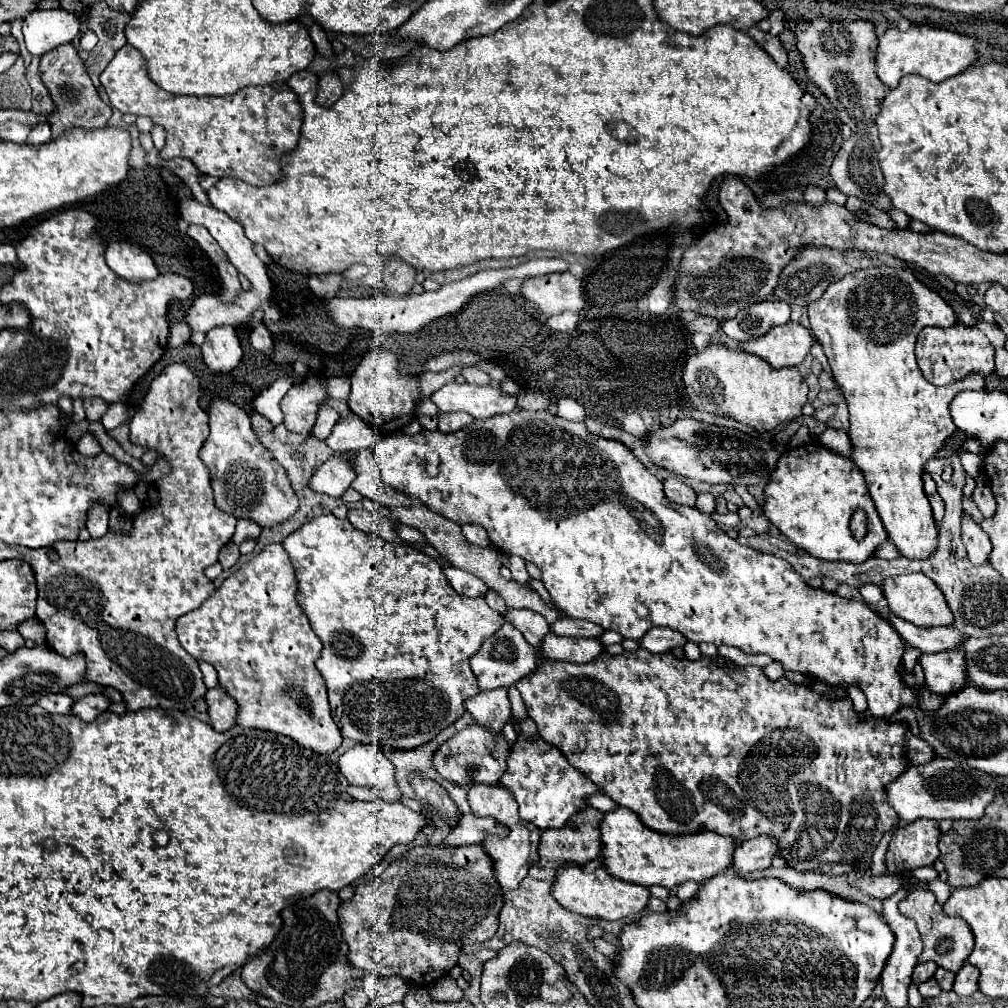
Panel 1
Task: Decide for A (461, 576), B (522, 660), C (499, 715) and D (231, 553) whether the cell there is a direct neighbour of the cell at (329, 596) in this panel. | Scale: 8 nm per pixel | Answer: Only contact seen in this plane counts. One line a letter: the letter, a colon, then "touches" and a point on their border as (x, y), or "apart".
A: touches (455, 589)
B: touches (477, 651)
C: touches (468, 698)
D: apart

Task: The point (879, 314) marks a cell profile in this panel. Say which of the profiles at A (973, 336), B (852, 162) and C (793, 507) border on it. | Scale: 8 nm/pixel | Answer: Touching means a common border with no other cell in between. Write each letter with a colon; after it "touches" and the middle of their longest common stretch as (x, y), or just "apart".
A: touches (921, 370)
B: apart
C: touches (870, 496)

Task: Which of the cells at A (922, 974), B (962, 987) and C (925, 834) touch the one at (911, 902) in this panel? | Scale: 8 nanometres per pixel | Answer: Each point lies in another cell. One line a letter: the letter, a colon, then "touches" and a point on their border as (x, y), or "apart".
A: touches (930, 960)
B: touches (961, 966)
C: apart

